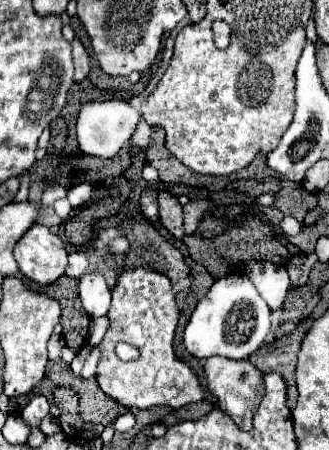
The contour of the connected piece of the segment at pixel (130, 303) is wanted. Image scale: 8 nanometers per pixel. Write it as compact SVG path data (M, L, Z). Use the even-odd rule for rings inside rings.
M119 269L117 285L111 295L109 319L111 325L101 341L101 361L97 367L97 383L111 399L125 407L149 409L155 405L167 405L179 409L183 405L203 399L201 385L195 373L175 357L173 335L179 321L179 309L173 297L171 283L165 275L147 269ZM125 341L139 349L139 357L133 361L121 361L115 355L115 343Z

